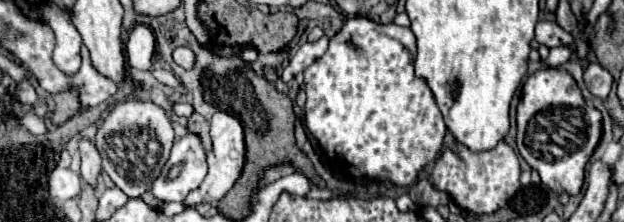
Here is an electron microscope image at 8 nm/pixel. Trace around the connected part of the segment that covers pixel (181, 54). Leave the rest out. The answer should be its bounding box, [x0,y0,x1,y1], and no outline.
[173,47,195,70]

